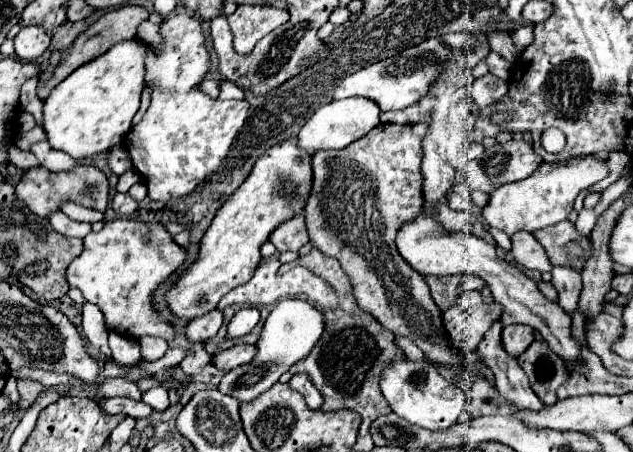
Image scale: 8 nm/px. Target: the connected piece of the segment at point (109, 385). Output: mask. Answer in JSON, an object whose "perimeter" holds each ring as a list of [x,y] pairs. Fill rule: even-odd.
{"perimeter":[[[125,378],[105,380],[99,388],[101,388],[103,396],[127,396],[127,398],[133,398],[133,400],[141,400],[139,386],[131,380],[125,380]]]}

